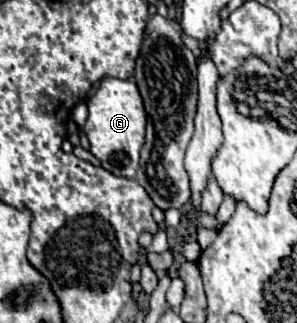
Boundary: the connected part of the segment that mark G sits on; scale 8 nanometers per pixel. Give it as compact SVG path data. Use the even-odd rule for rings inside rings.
M105 76L99 82L99 88L95 90L95 94L89 98L87 108L89 108L89 118L83 130L89 138L91 154L99 158L101 166L107 172L115 176L135 178L135 172L139 168L139 152L145 142L145 124L147 124L147 114L143 110L143 98L135 82Z

